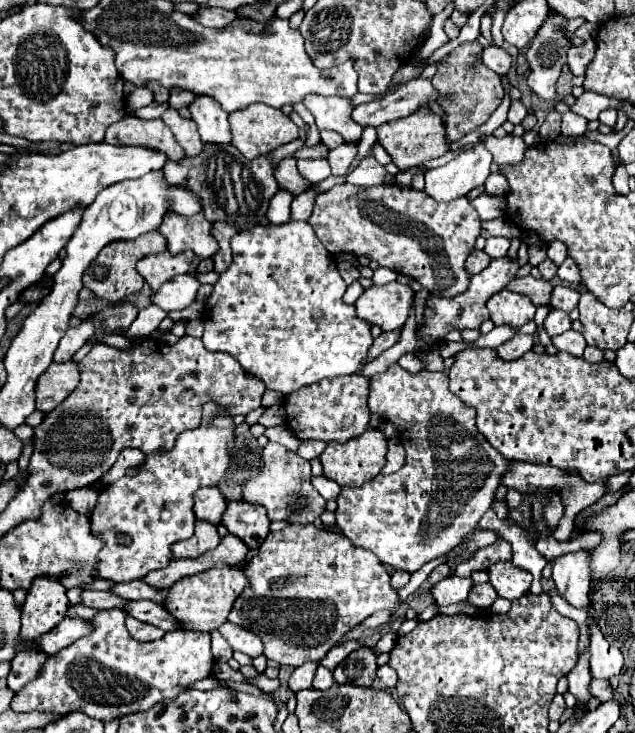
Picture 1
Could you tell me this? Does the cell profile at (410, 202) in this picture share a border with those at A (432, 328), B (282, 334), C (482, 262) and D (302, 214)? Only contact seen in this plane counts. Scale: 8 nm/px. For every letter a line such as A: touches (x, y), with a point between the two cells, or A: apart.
A: touches (455, 295)
B: touches (319, 239)
C: touches (466, 260)
D: touches (313, 207)

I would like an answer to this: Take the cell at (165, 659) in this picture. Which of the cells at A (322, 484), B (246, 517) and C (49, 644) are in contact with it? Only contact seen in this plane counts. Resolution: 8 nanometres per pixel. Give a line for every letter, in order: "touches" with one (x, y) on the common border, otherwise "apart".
A: apart
B: apart
C: touches (75, 640)

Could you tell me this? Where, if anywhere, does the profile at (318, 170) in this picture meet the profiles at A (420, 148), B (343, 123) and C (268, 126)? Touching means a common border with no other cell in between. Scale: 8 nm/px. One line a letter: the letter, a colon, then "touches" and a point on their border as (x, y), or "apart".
A: apart
B: apart
C: apart

